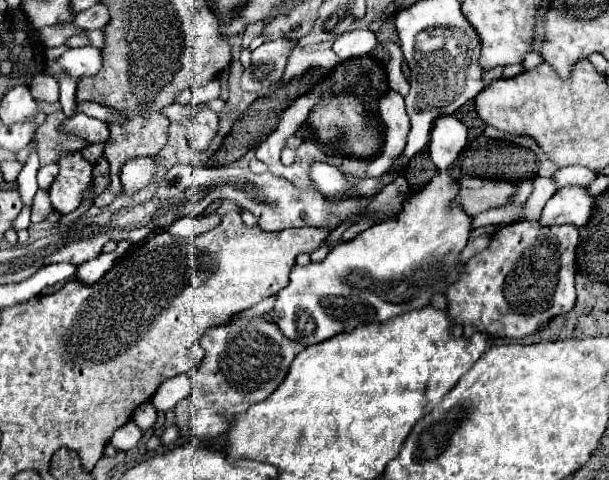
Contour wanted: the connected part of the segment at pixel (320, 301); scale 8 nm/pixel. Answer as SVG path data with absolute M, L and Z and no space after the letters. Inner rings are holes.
M448 173L434 175L420 191L402 203L400 215L376 223L362 231L352 241L336 245L324 261L308 263L304 267L294 265L290 271L290 283L276 293L276 303L268 311L266 319L276 323L280 333L302 345L314 345L332 335L352 331L360 323L386 321L412 309L422 309L436 293L444 293L464 273L460 253L468 243L472 231L472 217L460 207L460 179Z

